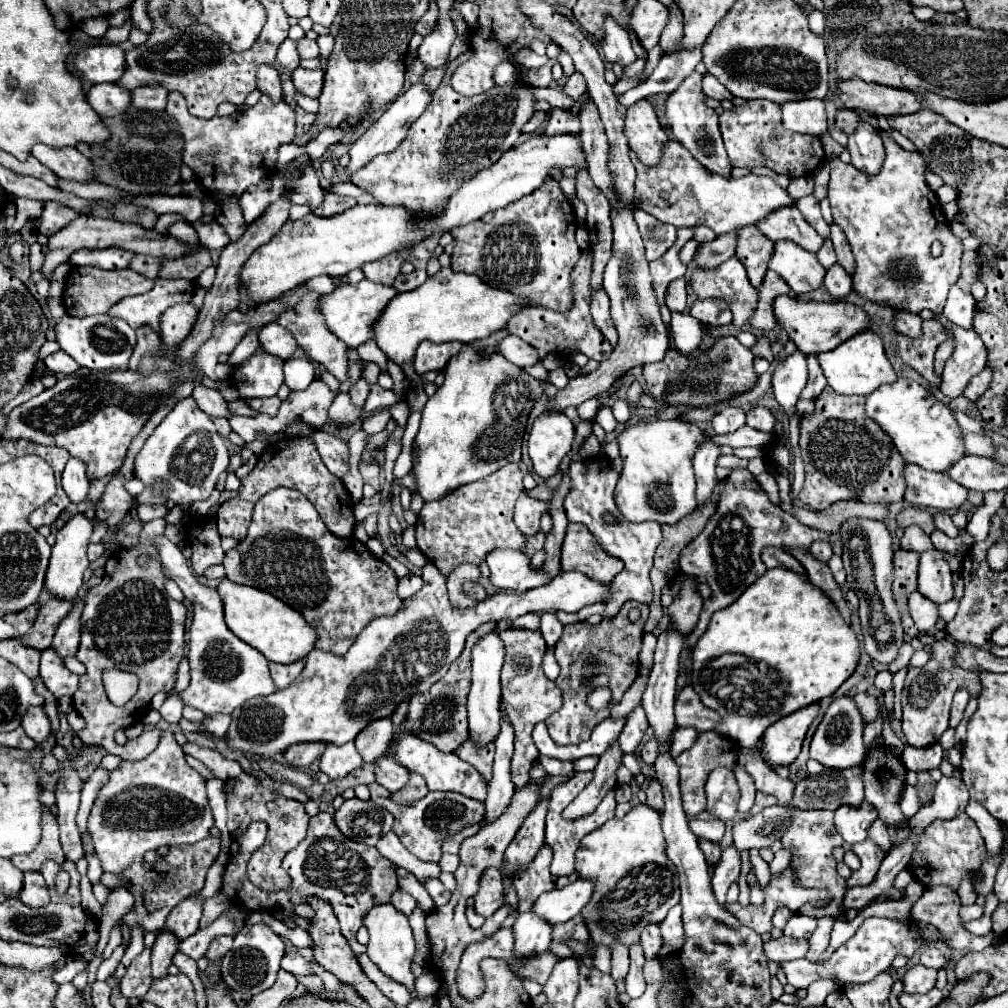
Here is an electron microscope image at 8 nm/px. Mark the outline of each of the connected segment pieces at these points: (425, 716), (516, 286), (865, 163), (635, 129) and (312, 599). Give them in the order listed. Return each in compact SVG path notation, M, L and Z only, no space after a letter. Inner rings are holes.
M494 622L484 624L482 628L474 630L468 638L466 638L466 646L462 650L462 654L450 664L450 670L446 672L446 676L442 680L438 680L436 684L430 686L430 690L422 692L422 694L414 694L410 700L410 710L408 710L408 718L406 718L406 728L414 734L418 734L420 738L432 742L436 748L444 753L454 753L458 746L468 738L468 718L466 718L466 696L470 692L470 650L472 646L478 642L478 638L482 638L484 634L488 634L490 630L494 630Z
M550 178L530 196L494 212L490 222L474 220L462 228L454 228L450 232L454 236L450 268L454 272L476 274L492 288L526 298L532 306L566 312L572 304L570 272L580 258L574 230L574 208L562 194L560 184Z
M860 124L850 136L848 136L848 146L846 146L852 154L852 164L858 170L864 170L868 174L876 174L884 162L884 146L882 140L878 136L878 132L874 130L874 126L868 124Z
M640 100L628 106L624 120L624 134L630 148L644 164L660 162L660 148L668 140L664 128L660 126L656 112L648 100Z
M276 488L258 500L248 536L238 542L236 548L226 552L222 564L226 568L226 578L232 582L270 592L290 608L298 610L316 630L316 648L336 656L344 656L344 652L354 644L354 636L366 624L370 624L370 620L380 616L394 616L402 606L402 598L396 592L398 580L392 568L384 560L374 558L366 544L358 542L356 538L338 538L330 534L306 496L290 488Z

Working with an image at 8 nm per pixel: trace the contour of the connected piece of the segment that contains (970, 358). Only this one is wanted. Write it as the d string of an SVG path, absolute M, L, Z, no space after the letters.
M948 324L948 330L956 342L956 348L942 372L940 390L948 398L956 398L966 390L970 380L986 368L988 348L974 330L964 330L956 324Z

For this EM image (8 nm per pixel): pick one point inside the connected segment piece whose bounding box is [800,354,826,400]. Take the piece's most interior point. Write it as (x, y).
(816, 382)

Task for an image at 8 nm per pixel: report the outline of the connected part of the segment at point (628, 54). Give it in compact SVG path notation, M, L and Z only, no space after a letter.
M604 16L602 50L604 50L604 56L608 62L618 62L622 66L628 66L636 60L636 54L632 50L626 28L622 28L612 16Z

